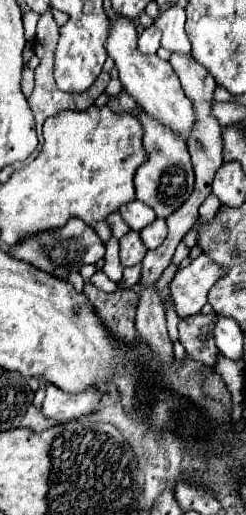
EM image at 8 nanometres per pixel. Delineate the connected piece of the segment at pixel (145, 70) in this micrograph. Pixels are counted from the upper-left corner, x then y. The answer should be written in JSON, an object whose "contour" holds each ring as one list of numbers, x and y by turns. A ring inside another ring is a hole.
{"contour":[[118,17,116,23,110,25,106,51,114,59,116,69,120,71,120,81,124,91,132,95,136,103,140,103,140,107,146,111,146,115,150,115,154,121,162,123,164,127,170,127,174,135,182,139,190,139,190,133,196,123,196,111,192,101,184,95,170,61,162,61,156,55,142,55,136,47,136,39,138,39,136,25,130,19]]}

